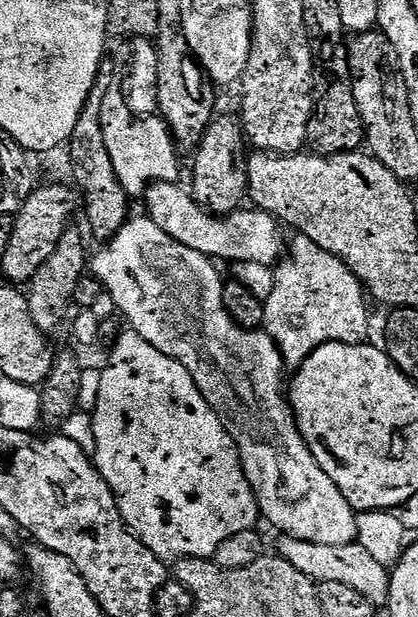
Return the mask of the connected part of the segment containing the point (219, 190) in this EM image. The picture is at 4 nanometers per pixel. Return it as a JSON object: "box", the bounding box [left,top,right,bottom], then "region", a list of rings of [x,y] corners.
{"box":[193,119,248,217],"region":[[[212,119],[206,125],[201,137],[203,144],[203,156],[211,160],[207,168],[199,164],[195,168],[195,189],[193,195],[197,203],[208,212],[220,217],[228,216],[230,212],[236,211],[239,204],[248,195],[247,191],[247,170],[245,167],[245,137],[242,127],[234,120]]]}

